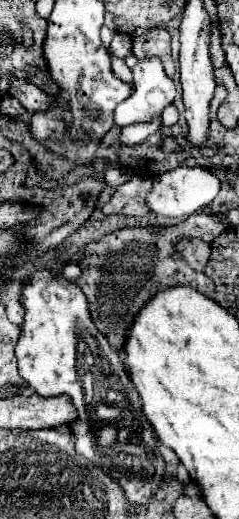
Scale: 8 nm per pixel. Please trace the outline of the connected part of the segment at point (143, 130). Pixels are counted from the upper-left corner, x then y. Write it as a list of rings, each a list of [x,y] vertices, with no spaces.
[[[154,116],[150,122],[136,122],[130,124],[126,128],[122,128],[122,142],[130,144],[130,142],[144,142],[148,136],[156,134],[162,128],[162,116]]]

